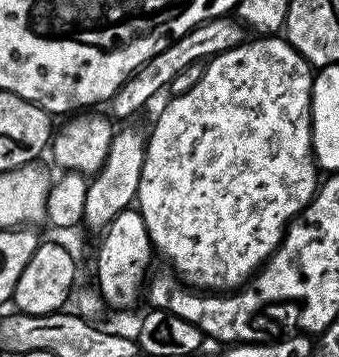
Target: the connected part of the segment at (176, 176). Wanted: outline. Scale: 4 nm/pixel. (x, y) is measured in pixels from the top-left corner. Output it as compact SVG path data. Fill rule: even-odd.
M262 35L251 41L246 39L232 49L211 56L202 77L189 90L178 96L171 96L162 114L154 121L154 130L148 133L143 167L140 171L136 208L141 213L150 244L170 260L169 268L185 284L198 291L234 291L249 282L252 274L276 252L282 243L288 224L313 199L320 186L320 170L314 156L312 118L310 116L310 94L314 91L314 73L310 65L298 54L299 50L289 40L278 35Z

